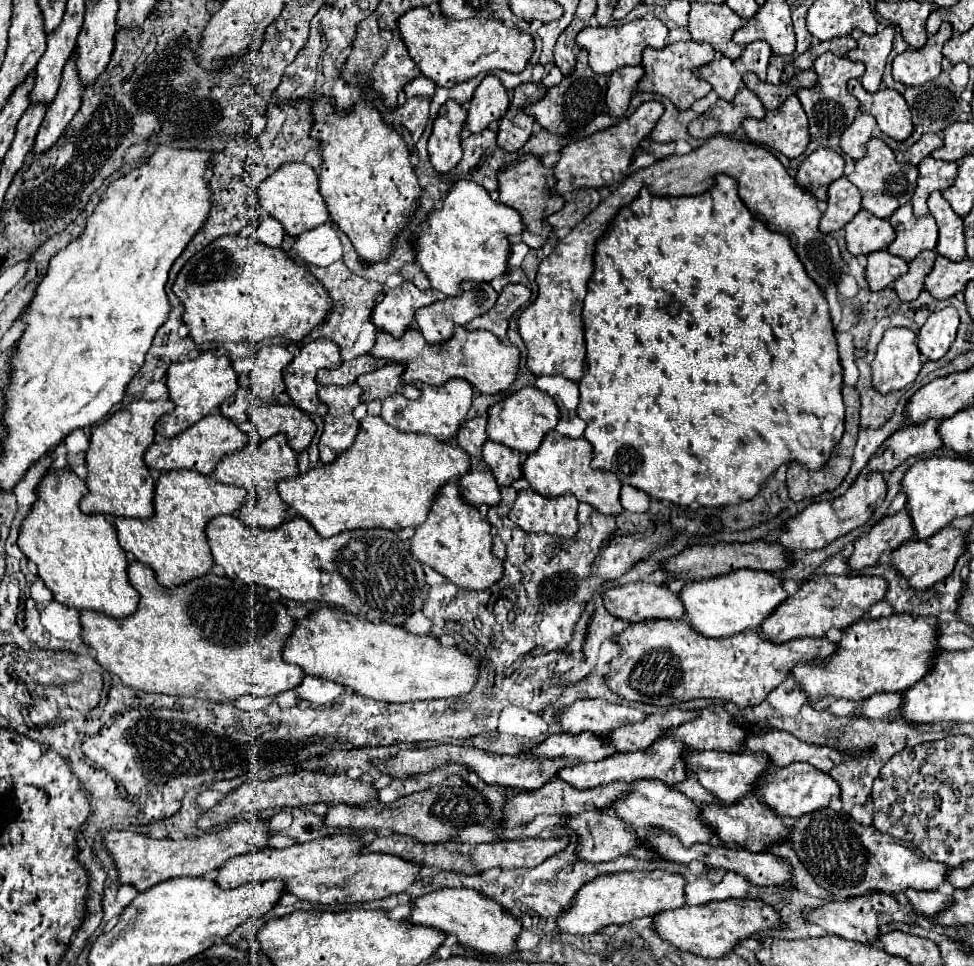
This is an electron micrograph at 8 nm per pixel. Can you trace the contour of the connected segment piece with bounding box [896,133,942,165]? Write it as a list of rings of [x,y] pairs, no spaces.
[[[924,133],[924,137],[920,137],[920,141],[916,141],[912,147],[908,147],[906,151],[898,153],[896,155],[896,161],[900,163],[912,163],[912,165],[918,165],[924,157],[928,157],[934,149],[942,147],[942,139],[940,135],[934,135],[934,133]]]

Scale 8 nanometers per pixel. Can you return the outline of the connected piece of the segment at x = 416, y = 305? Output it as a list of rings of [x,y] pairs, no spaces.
[[[404,281],[396,289],[386,289],[382,301],[378,301],[372,311],[372,323],[378,331],[390,333],[392,337],[402,337],[412,327],[414,313],[434,301],[436,297],[432,289],[420,291],[414,283]]]

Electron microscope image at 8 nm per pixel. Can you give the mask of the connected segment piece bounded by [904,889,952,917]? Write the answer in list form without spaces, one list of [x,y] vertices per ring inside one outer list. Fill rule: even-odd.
[[[906,889],[904,891],[906,897],[910,899],[914,911],[924,913],[928,917],[936,917],[936,913],[940,913],[942,905],[946,905],[948,901],[952,901],[950,895],[944,897],[942,901],[942,893],[940,891],[916,891],[916,889]]]

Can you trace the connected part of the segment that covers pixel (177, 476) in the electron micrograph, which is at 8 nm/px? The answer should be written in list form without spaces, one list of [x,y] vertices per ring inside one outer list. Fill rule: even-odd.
[[[168,471],[158,477],[154,495],[154,517],[150,519],[116,519],[120,547],[134,555],[136,561],[154,569],[160,585],[176,587],[210,573],[214,559],[206,541],[206,525],[218,515],[230,515],[248,501],[248,491],[214,481],[210,475],[196,471]]]

